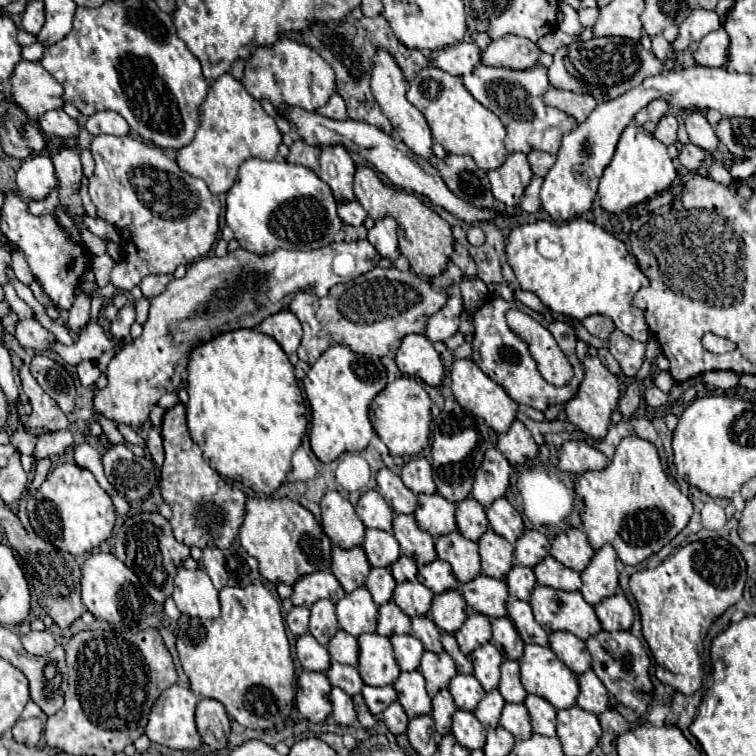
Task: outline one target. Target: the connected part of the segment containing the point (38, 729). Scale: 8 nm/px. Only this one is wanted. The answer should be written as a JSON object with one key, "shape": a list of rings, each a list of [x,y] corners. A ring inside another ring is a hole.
{"shape":[[[29,718],[29,720],[19,720],[13,726],[13,738],[27,744],[35,746],[43,734],[43,722],[39,718]]]}

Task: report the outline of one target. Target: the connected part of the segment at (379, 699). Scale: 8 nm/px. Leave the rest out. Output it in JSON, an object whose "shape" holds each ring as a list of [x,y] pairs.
{"shape":[[[363,686],[361,694],[363,694],[363,698],[365,698],[367,708],[369,708],[373,714],[381,714],[383,708],[387,708],[387,704],[391,704],[391,702],[397,698],[393,686],[383,686],[383,688]]]}

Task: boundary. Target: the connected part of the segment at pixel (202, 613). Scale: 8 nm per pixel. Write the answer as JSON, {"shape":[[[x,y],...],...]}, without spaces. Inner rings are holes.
{"shape":[[[179,568],[173,578],[173,600],[181,614],[195,618],[215,618],[219,616],[219,598],[217,588],[211,584],[211,578],[201,568],[187,570]]]}

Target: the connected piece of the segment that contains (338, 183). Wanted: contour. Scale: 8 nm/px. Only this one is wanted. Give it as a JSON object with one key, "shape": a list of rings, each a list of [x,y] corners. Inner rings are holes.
{"shape":[[[341,144],[323,146],[319,178],[331,186],[337,202],[355,198],[353,196],[353,174],[355,174],[355,164],[345,146]]]}

